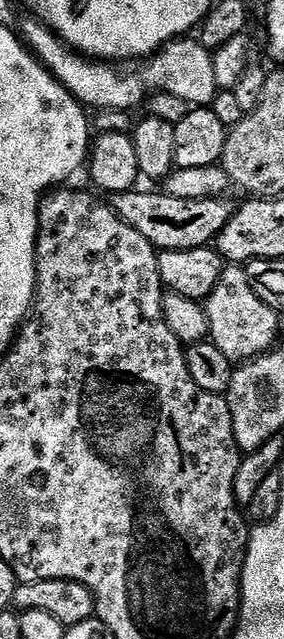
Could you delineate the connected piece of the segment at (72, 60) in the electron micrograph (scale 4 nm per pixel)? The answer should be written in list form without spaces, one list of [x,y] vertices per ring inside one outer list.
[[[37,18],[27,19],[31,20],[18,21],[17,32],[31,55],[58,84],[65,86],[65,90],[69,90],[69,94],[73,94],[73,98],[88,109],[112,108],[115,112],[127,112],[143,99],[146,101],[156,94],[172,96],[189,106],[211,106],[214,105],[215,95],[220,95],[217,78],[213,75],[212,49],[201,46],[198,39],[170,40],[155,55],[138,61],[134,67],[116,66],[111,62],[96,62],[76,52]]]

